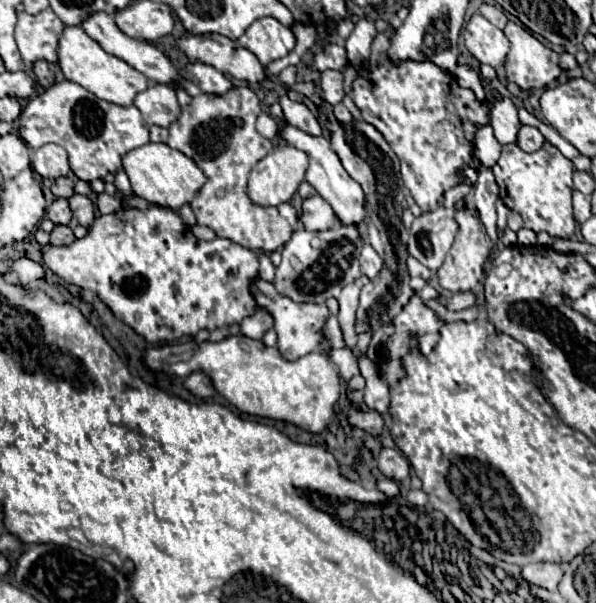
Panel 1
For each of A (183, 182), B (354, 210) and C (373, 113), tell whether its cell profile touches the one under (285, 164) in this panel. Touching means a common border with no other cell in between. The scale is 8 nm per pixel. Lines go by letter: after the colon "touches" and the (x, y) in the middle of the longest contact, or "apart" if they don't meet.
A: apart
B: touches (303, 152)
C: apart

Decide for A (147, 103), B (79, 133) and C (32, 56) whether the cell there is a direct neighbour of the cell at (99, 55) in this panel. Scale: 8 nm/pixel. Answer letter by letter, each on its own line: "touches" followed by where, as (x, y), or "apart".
A: touches (139, 92)
B: touches (97, 96)
C: touches (57, 44)

